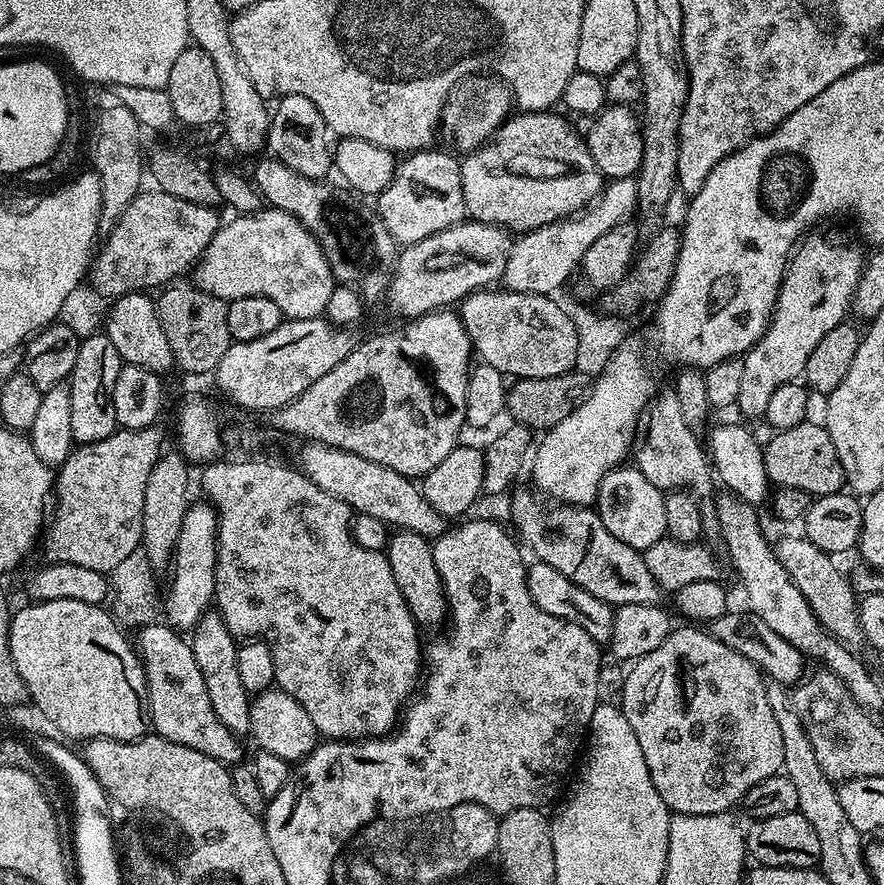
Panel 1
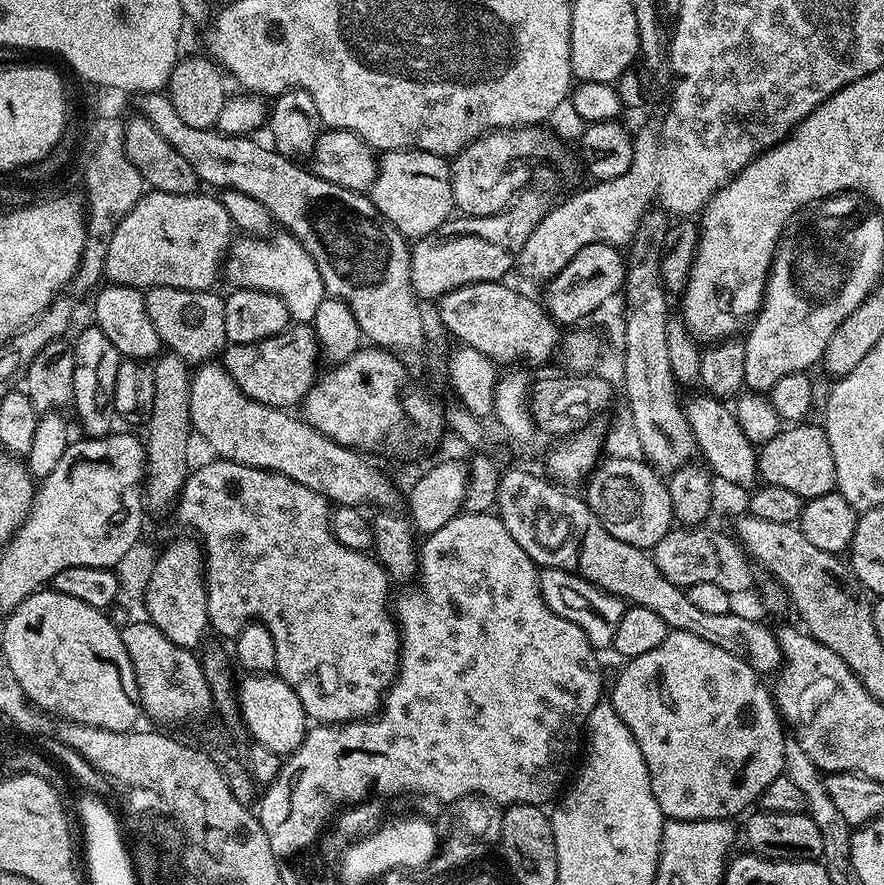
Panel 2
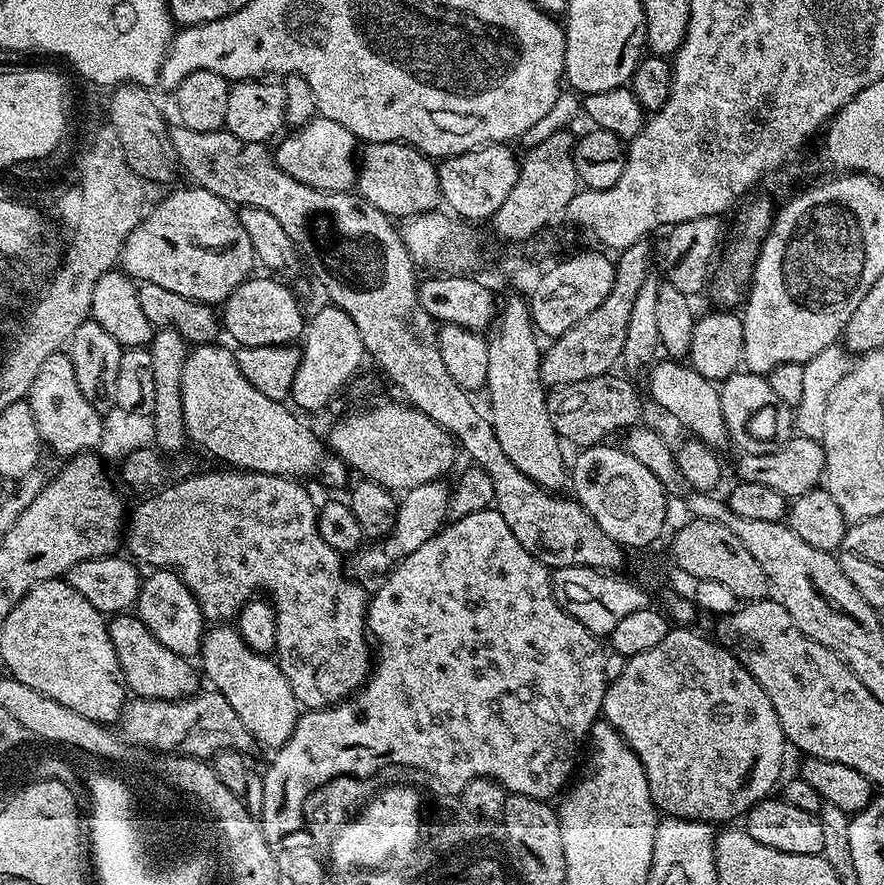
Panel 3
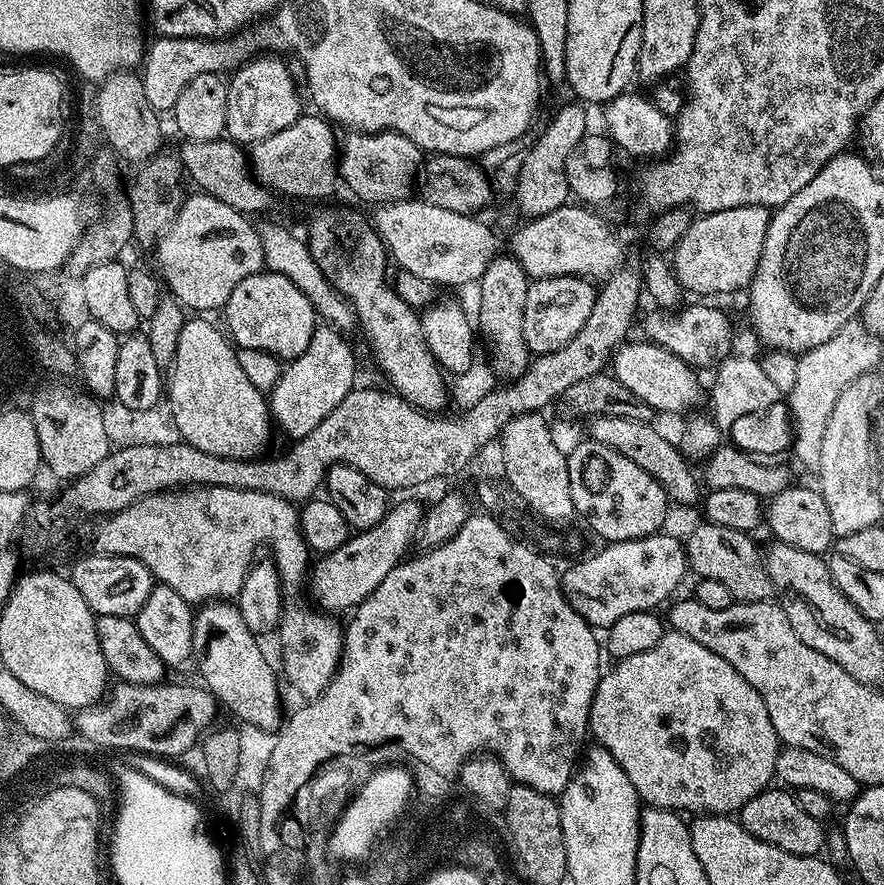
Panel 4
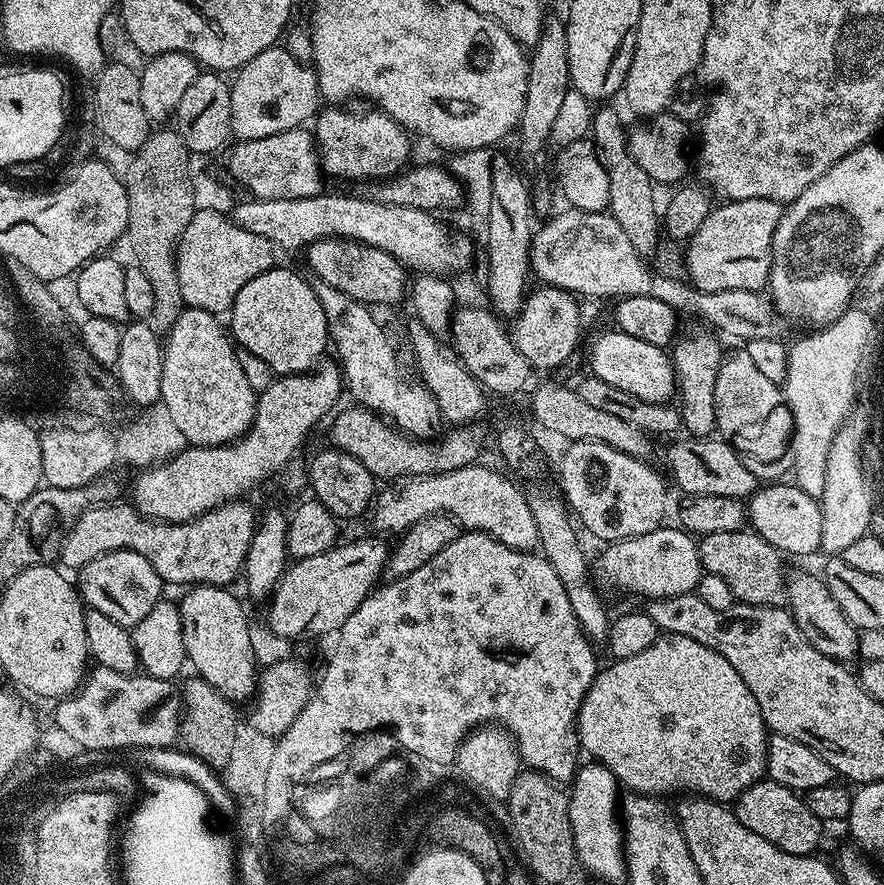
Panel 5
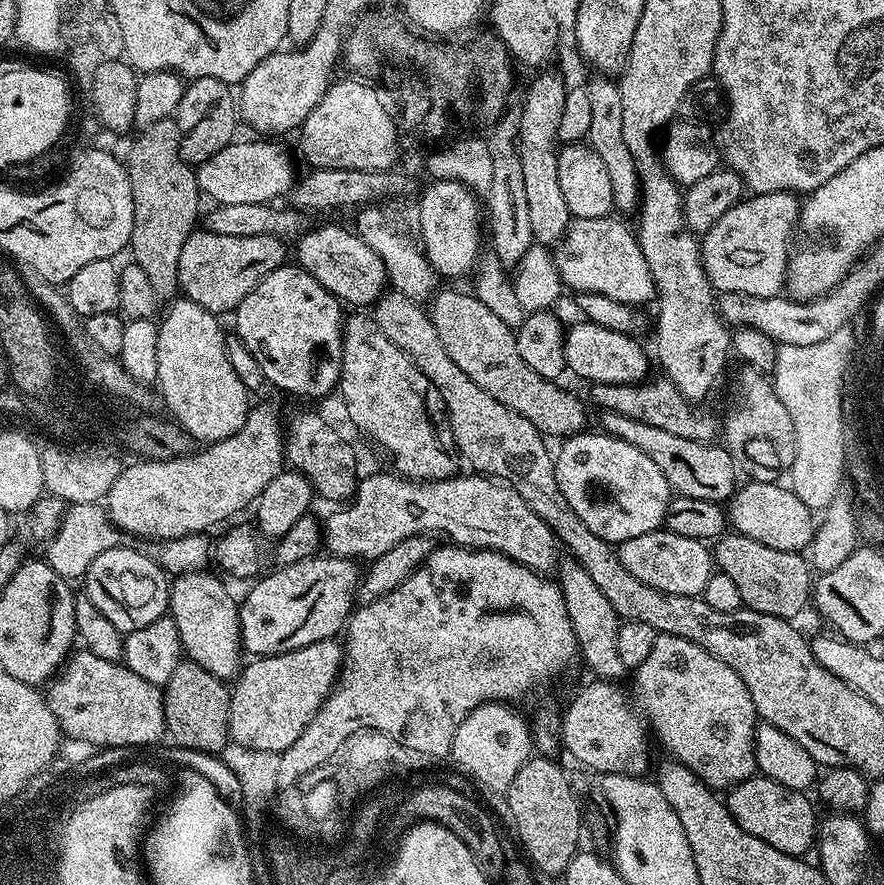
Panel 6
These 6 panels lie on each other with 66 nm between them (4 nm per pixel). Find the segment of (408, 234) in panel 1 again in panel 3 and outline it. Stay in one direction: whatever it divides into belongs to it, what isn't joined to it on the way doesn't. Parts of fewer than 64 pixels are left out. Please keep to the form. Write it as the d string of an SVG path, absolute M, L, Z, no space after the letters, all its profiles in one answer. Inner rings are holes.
M394 142L368 144L365 149L358 156L358 194L370 206L378 206L390 218L422 215L441 207L437 165L423 152Z

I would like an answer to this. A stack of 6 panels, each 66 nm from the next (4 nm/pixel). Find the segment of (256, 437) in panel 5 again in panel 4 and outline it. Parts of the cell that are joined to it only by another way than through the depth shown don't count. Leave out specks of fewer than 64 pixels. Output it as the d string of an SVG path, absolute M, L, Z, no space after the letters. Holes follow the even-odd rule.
M325 322L317 323L310 346L306 346L301 356L283 365L280 378L270 393L270 415L275 427L292 436L293 441L310 434L310 430L314 430L314 426L318 426L357 383L356 352L348 339L339 328Z

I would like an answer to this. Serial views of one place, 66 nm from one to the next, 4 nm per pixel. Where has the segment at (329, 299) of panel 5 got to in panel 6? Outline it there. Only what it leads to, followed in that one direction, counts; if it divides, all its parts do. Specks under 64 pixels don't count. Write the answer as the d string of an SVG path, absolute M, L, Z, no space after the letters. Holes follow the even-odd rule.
M349 319L344 325L343 333L344 349L342 350L342 362L340 363L338 396L344 399L344 408L348 411L348 416L352 419L353 426L358 431L365 432L382 451L389 452L392 455L393 466L391 465L391 467L394 469L395 475L403 476L406 480L445 480L448 476L457 475L458 468L456 468L456 460L458 461L458 453L452 443L452 427L448 421L448 411L439 390L432 387L432 383L426 378L426 374L422 374L422 370L418 370L418 366L404 351L398 346L394 346L394 342L390 342L390 338L386 338L386 334L382 334L382 330L377 326L375 319Z

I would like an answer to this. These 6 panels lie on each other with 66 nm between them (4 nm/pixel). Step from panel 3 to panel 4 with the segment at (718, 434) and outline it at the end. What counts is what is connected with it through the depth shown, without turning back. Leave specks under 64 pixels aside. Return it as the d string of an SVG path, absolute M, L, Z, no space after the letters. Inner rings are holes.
M625 342L616 349L611 361L610 372L626 390L633 392L646 406L652 408L653 413L684 412L688 414L700 400L700 380L697 369L687 364L678 354L666 350L661 344L644 342L632 344Z

